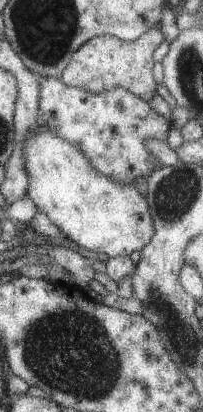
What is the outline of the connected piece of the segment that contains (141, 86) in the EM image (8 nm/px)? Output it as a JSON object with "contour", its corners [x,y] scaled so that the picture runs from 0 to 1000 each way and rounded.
{"contour":[[[768,68],[719,75],[675,92],[675,100],[596,100],[542,85],[483,85],[419,102],[350,136],[350,148],[291,184],[291,194],[320,206],[384,211],[438,226],[498,226],[547,211],[586,209],[734,250],[773,231],[778,206],[754,192],[749,175],[764,160],[754,126],[793,102],[808,102],[808,90]]]}

